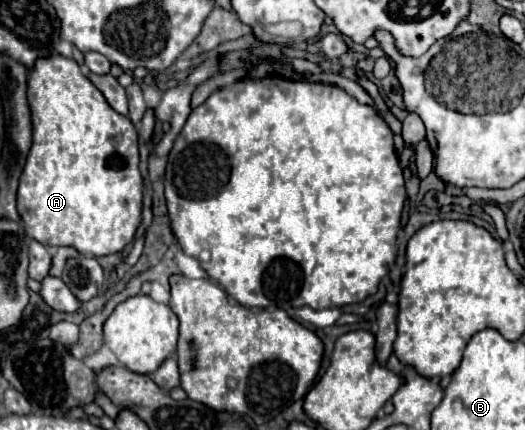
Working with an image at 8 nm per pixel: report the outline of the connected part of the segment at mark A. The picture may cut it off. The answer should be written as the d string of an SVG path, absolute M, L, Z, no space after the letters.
M54 54L38 60L28 78L28 104L32 110L34 140L20 174L18 214L30 238L44 246L70 246L80 254L102 258L120 252L134 240L142 218L142 174L138 154L138 132L128 116L110 110L102 92L80 72L74 60Z

